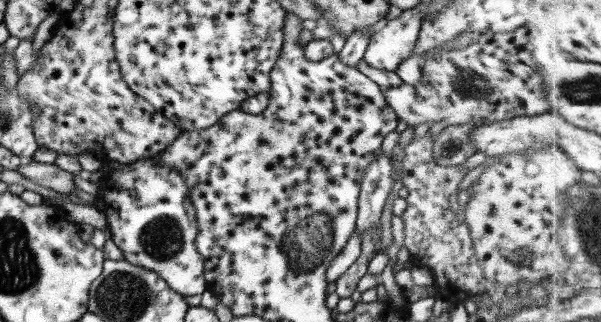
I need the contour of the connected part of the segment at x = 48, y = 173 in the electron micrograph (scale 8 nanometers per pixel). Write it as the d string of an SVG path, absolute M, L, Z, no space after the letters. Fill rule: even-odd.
M33 160L26 164L22 163L17 170L29 181L64 195L74 194L74 189L78 188L73 182L74 175L59 169L55 164L46 164Z

